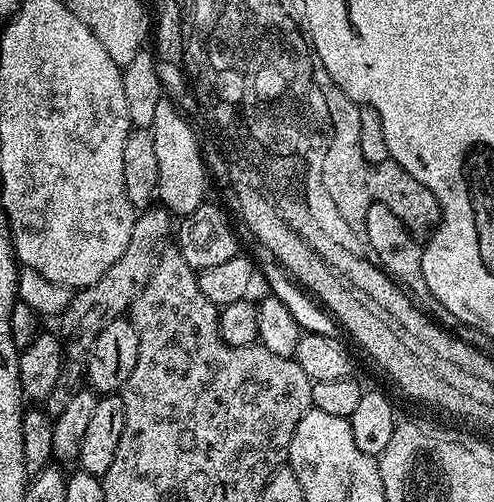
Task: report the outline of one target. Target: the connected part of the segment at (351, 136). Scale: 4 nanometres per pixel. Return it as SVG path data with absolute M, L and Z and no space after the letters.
M347 98L347 106L339 108L337 122L351 124L351 126L336 126L336 140L329 144L327 159L325 159L325 177L319 181L320 187L325 188L325 196L343 214L345 227L353 224L353 234L365 231L365 218L371 205L385 204L403 222L403 226L418 242L429 239L434 228L441 222L441 207L431 194L431 190L424 188L403 166L394 160L384 159L380 162L370 162L359 146L359 112L361 106L351 98Z

